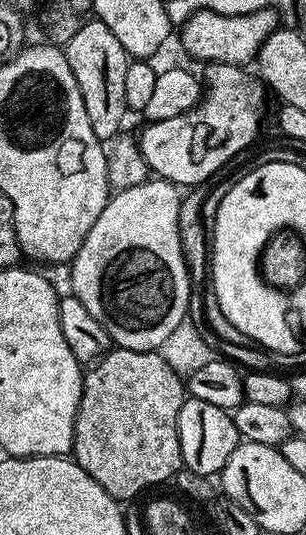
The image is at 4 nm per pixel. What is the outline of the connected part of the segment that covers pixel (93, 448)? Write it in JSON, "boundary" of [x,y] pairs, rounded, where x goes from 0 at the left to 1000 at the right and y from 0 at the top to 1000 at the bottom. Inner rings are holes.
{"boundary":[[[359,652],[275,695],[265,748],[245,779],[235,856],[340,918],[386,936],[435,933],[458,918],[539,903],[595,879],[585,839],[585,764],[605,755],[611,723],[595,703],[533,675],[513,656]]]}

